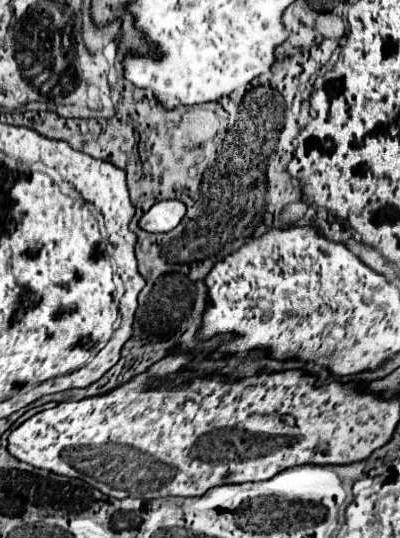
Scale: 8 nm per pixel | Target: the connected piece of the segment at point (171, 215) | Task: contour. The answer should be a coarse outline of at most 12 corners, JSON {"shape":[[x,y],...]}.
{"shape":[[158,201],[140,219],[150,233],[172,231],[186,215],[182,201]]}

